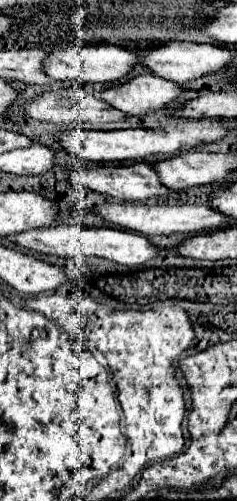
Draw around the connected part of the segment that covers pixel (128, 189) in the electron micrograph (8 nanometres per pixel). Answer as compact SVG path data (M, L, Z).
M136 163L136 165L126 165L126 167L104 167L104 165L98 165L98 167L92 167L90 171L76 169L76 171L70 173L70 183L74 187L86 187L86 189L92 189L96 193L110 195L116 201L130 201L130 203L146 201L146 199L152 199L152 197L164 197L164 199L176 197L176 193L172 189L162 185L156 169L150 163Z

